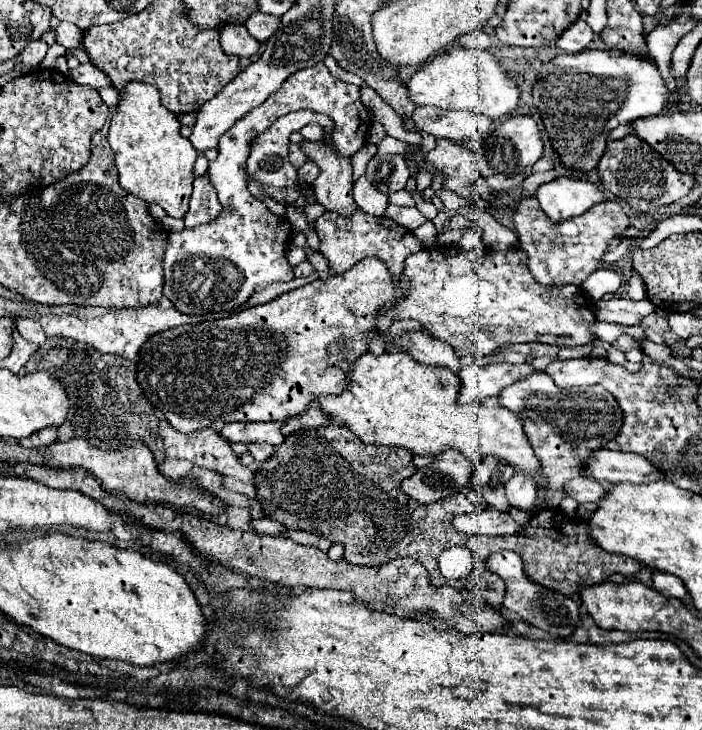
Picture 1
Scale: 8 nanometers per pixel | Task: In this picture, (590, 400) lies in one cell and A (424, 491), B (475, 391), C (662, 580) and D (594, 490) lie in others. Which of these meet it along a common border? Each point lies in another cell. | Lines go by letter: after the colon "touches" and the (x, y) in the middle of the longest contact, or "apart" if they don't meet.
A: apart
B: touches (516, 381)
C: apart
D: touches (569, 480)

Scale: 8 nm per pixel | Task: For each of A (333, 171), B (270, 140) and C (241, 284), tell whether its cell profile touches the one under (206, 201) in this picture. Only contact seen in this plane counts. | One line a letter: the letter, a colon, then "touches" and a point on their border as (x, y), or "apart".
A: apart
B: apart
C: touches (218, 202)

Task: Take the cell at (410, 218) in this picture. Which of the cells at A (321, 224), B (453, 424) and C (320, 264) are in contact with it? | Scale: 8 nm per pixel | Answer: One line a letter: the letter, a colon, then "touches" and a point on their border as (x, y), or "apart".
A: touches (398, 223)
B: apart
C: apart

